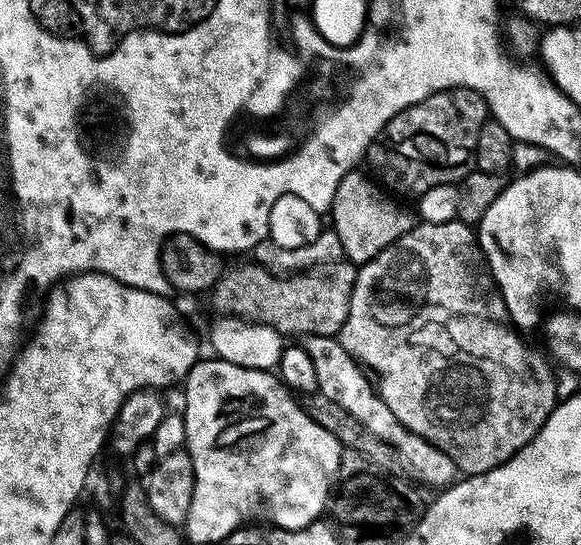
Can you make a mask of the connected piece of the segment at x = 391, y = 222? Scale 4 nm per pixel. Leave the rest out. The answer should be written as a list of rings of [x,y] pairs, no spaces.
[[[352,171],[343,176],[329,210],[329,217],[335,220],[333,232],[341,239],[343,257],[356,266],[372,261],[381,250],[390,247],[397,238],[404,237],[413,228],[410,215],[359,172]]]

